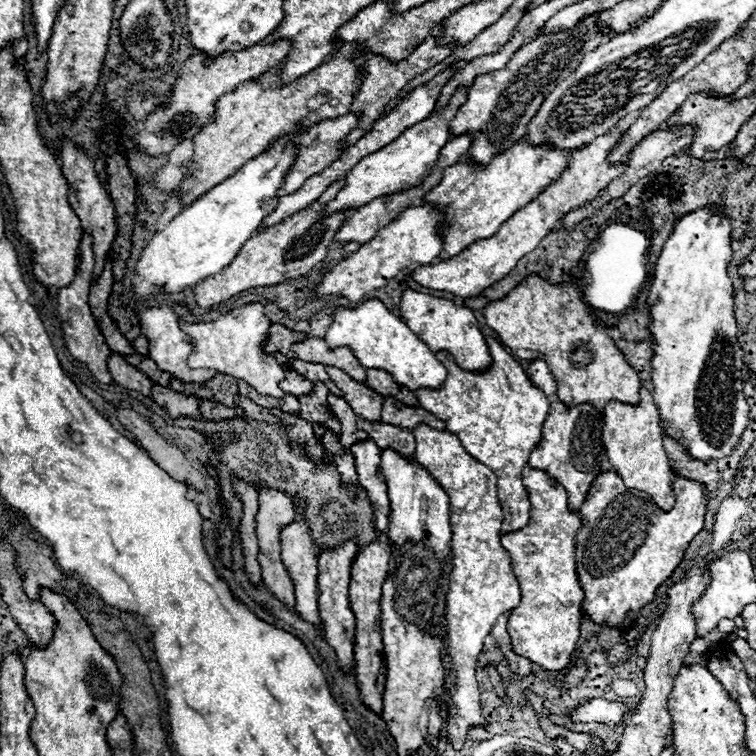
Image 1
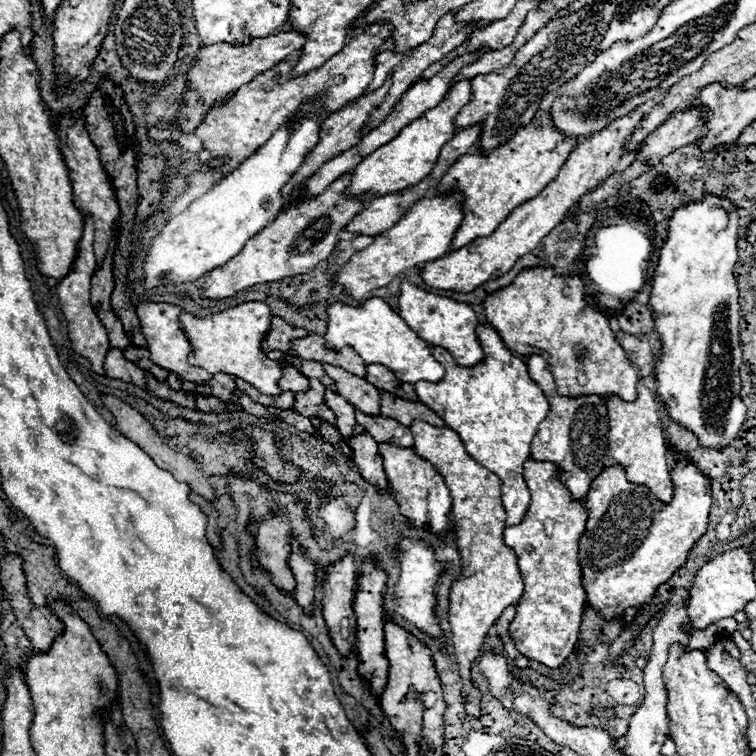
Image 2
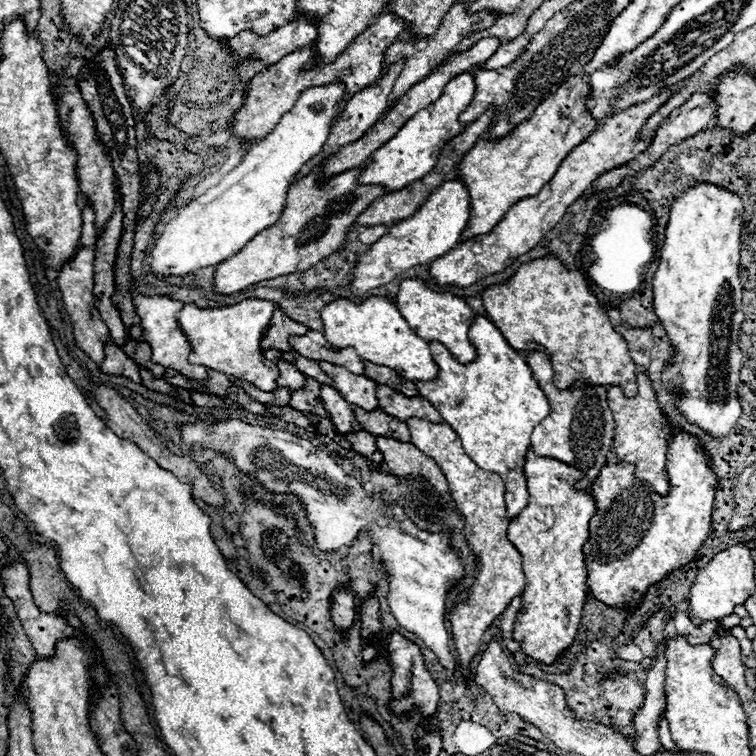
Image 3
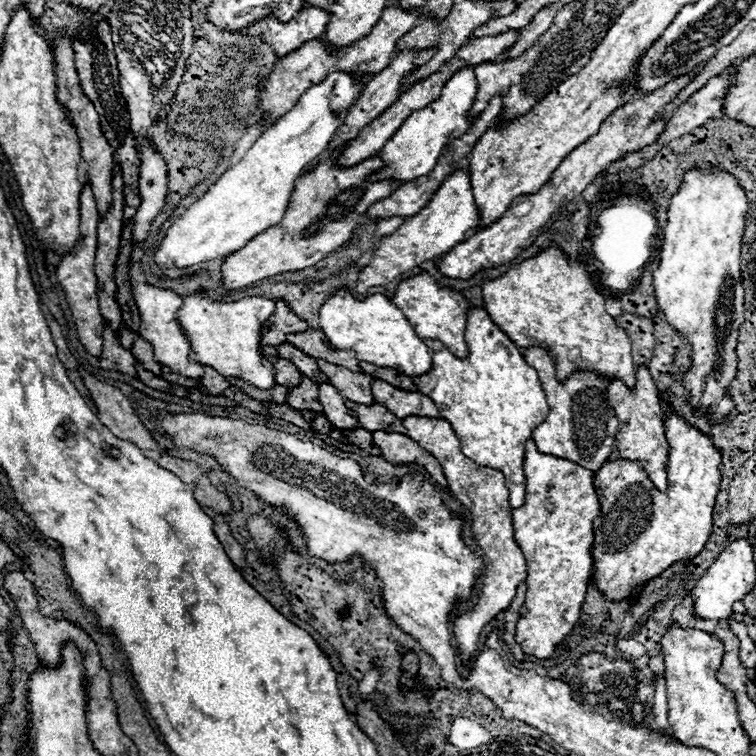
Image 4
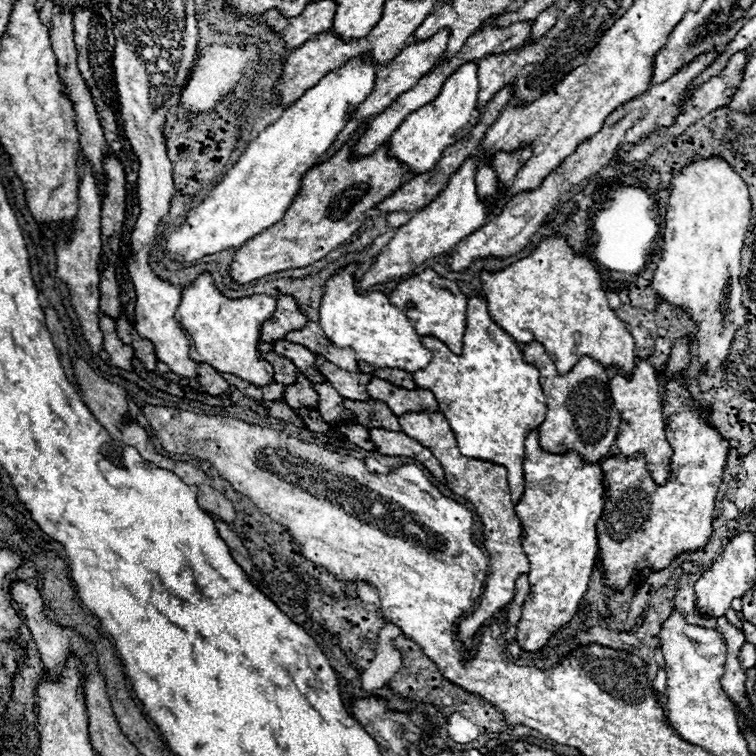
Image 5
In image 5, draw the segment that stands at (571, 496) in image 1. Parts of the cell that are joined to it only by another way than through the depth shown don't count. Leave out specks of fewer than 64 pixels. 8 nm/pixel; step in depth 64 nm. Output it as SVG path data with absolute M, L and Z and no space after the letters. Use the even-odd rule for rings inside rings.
M534 340L530 344L524 344L522 354L526 362L540 368L542 392L548 396L548 400L552 400L548 402L546 418L538 428L540 446L550 452L564 452L568 448L576 448L586 462L596 462L602 456L606 456L610 452L612 442L616 440L618 424L620 424L620 414L610 394L610 380L614 368L604 368L594 358L582 356L568 374L560 376L540 342ZM570 400L578 400L578 402L570 402Z

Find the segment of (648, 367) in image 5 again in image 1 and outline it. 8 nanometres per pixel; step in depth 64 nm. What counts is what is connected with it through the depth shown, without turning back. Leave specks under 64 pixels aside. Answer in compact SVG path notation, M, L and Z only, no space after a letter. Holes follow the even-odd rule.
M642 386L638 404L622 404L610 400L604 408L604 446L608 460L614 470L624 478L624 484L630 488L646 490L662 510L670 510L674 504L672 492L672 468L670 460L662 446L662 428L660 412L654 404L652 394Z

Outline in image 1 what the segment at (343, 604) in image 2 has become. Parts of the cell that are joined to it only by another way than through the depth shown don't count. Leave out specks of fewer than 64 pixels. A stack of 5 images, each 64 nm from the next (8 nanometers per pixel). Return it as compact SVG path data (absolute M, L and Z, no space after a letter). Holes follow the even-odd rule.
M348 540L348 542L342 542L336 550L320 552L318 556L320 558L318 560L318 590L320 590L318 610L320 610L322 626L326 632L326 640L334 648L342 670L350 670L354 666L352 646L354 646L354 634L356 634L356 618L350 610L348 592L350 592L350 572L352 572L356 554L358 554L358 546L352 540Z

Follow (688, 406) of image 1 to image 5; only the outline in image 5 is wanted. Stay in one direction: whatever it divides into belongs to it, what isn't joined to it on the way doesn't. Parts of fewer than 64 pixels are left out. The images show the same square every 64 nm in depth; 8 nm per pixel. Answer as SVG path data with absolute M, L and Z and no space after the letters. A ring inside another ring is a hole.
M722 156L694 158L670 180L670 200L664 222L664 246L658 268L654 270L652 286L662 300L668 300L676 306L682 306L698 324L698 360L706 366L706 372L698 378L700 390L710 390L722 386L722 362L728 354L728 346L734 338L734 332L744 324L744 306L742 306L742 286L740 286L740 250L750 226L752 206L750 192L746 182Z

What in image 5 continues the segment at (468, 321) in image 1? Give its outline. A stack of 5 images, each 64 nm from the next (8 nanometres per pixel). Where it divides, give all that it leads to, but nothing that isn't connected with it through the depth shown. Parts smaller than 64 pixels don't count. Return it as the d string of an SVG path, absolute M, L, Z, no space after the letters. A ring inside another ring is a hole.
M426 268L419 274L400 283L390 294L390 302L408 314L414 330L420 336L436 336L452 352L462 352L462 336L466 324L466 296L460 292L458 284L438 276L432 268Z

